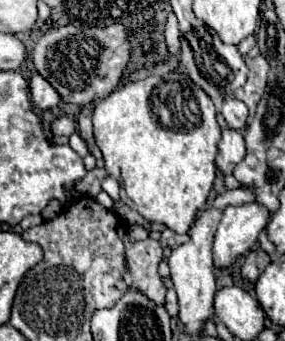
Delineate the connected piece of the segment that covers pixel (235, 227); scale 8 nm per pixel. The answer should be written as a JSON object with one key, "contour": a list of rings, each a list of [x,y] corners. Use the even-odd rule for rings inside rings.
{"contour":[[[257,203],[227,207],[223,211],[213,243],[215,269],[229,269],[237,261],[237,257],[249,253],[267,223],[269,213]]]}

